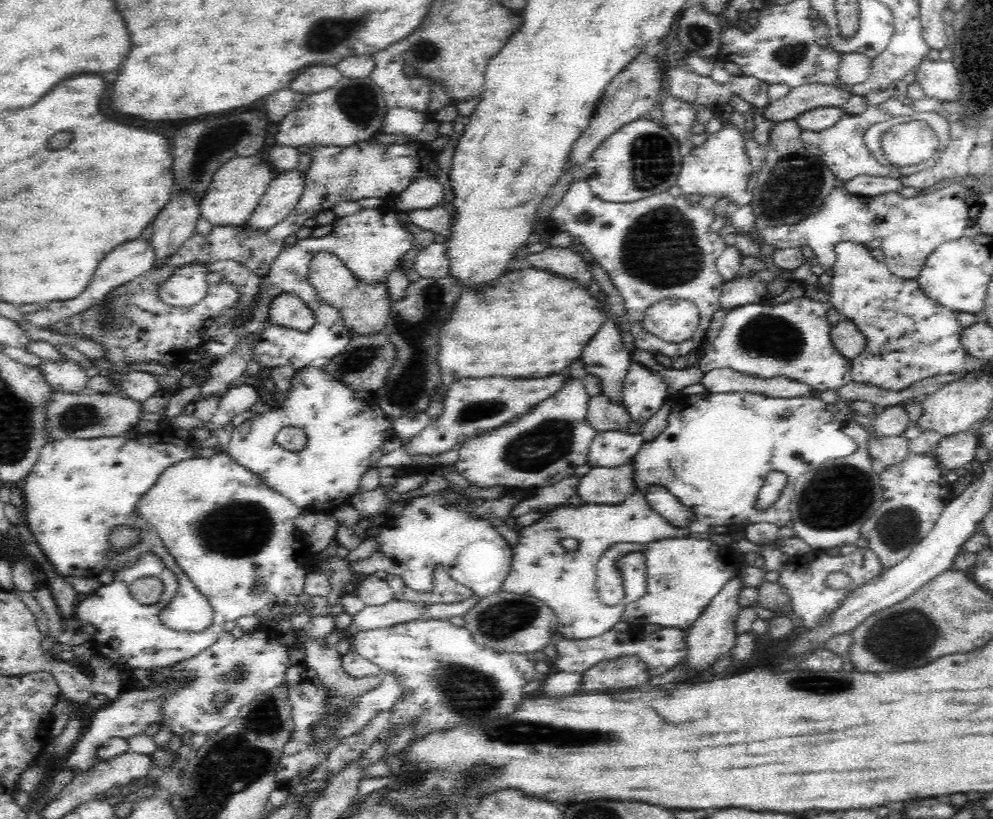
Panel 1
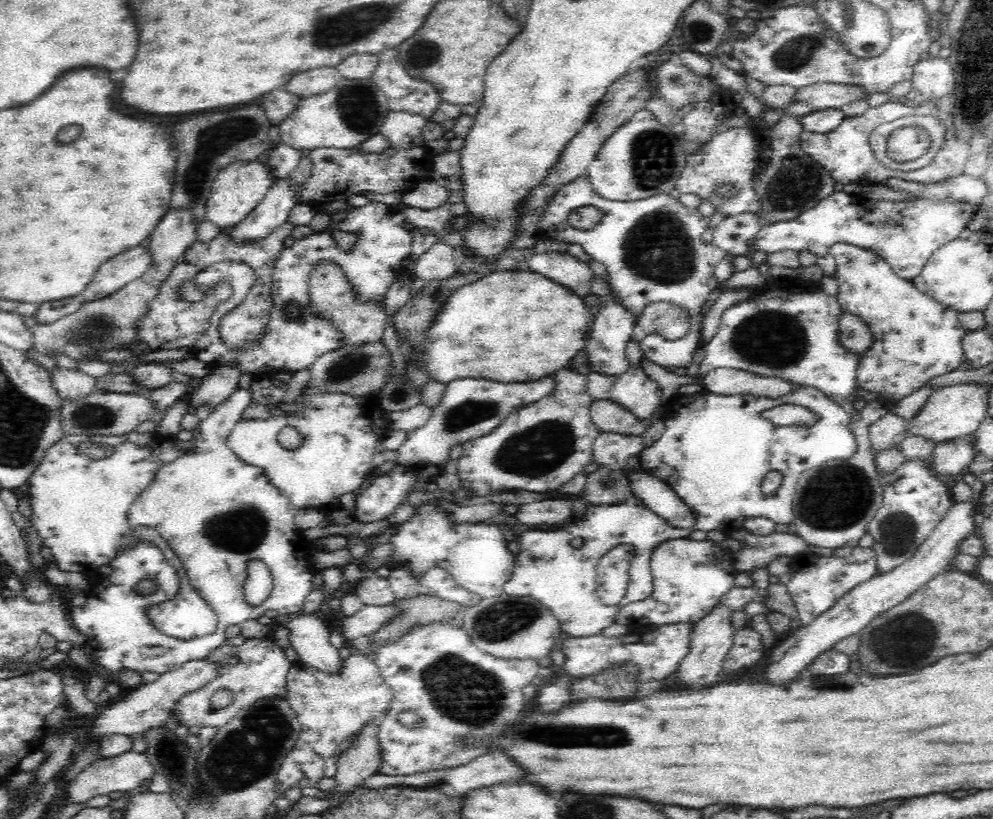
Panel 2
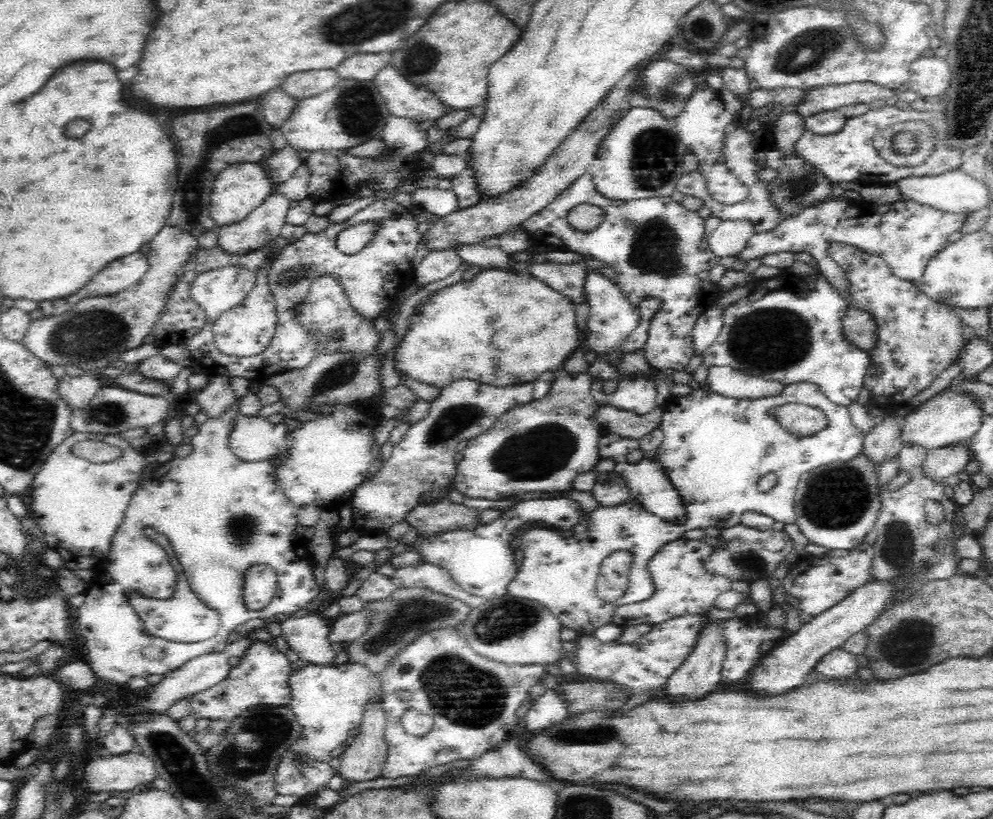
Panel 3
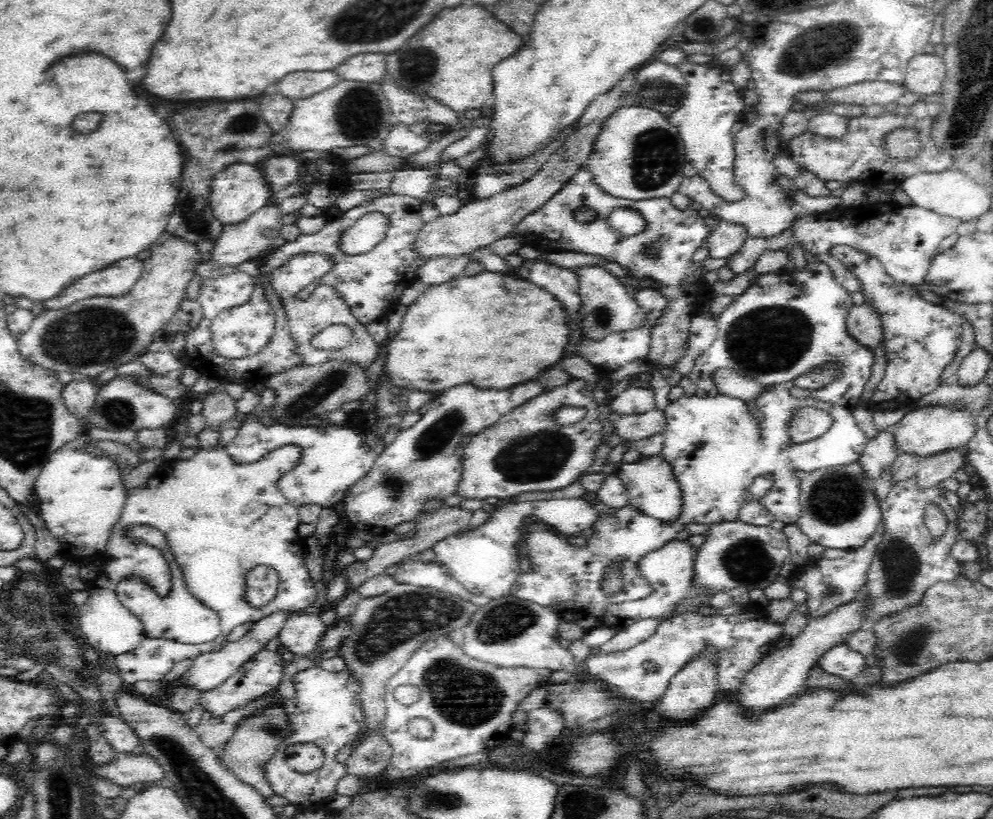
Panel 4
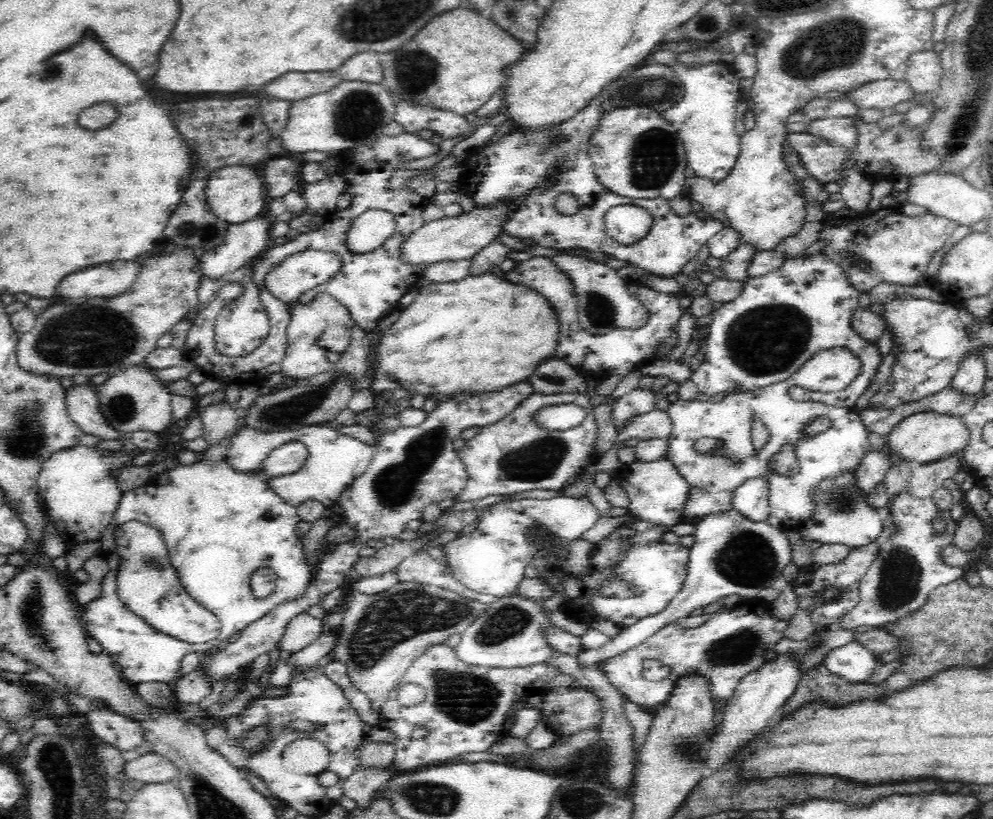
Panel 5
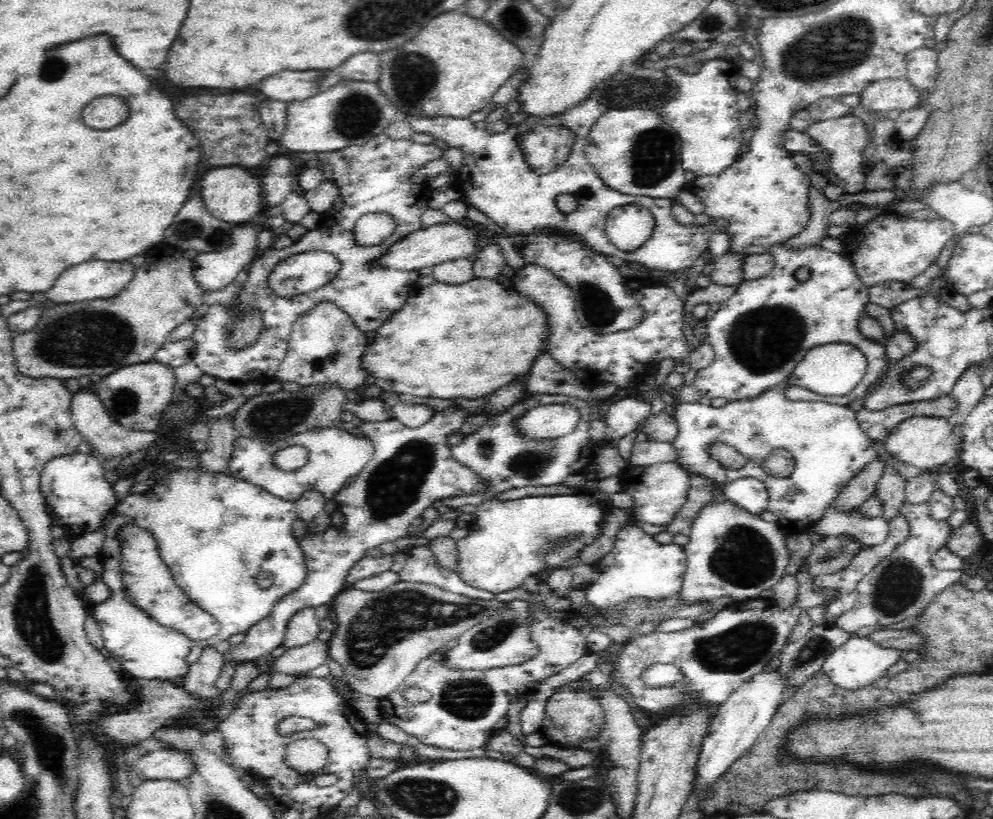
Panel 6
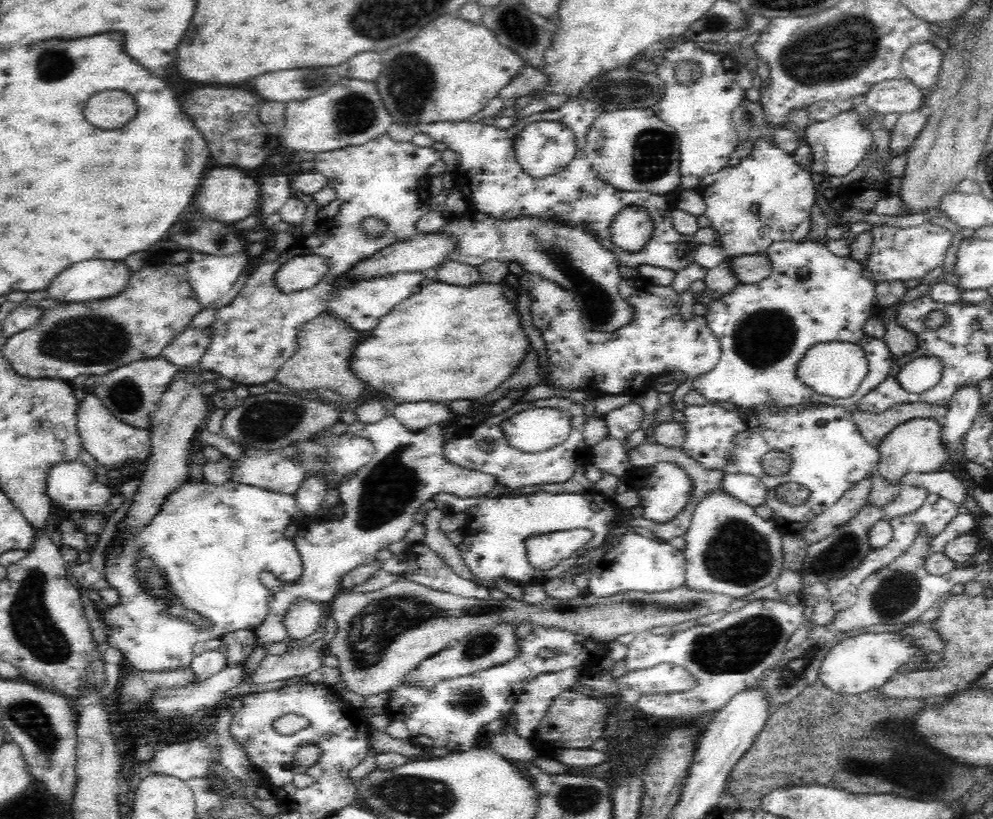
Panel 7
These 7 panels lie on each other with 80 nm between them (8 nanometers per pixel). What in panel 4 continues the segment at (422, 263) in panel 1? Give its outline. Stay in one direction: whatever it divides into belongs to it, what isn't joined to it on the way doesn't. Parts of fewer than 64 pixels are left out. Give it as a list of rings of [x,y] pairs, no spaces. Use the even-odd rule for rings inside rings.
[[[438,255],[425,259],[424,265],[417,270],[417,280],[424,284],[439,285],[456,277],[470,263],[466,255]]]

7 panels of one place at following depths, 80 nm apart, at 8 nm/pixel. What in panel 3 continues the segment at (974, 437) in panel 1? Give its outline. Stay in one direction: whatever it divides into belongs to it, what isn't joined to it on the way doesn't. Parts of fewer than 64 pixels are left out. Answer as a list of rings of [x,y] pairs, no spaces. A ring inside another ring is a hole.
[[[967,443],[941,446],[929,450],[923,468],[929,478],[943,482],[965,470],[972,459],[973,454]]]

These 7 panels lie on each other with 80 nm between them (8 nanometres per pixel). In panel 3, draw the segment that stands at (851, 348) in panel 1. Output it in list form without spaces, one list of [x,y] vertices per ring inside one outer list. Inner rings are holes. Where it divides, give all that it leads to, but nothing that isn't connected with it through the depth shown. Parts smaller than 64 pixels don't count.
[[[847,308],[842,323],[844,340],[864,352],[877,345],[877,328],[871,316],[863,310]]]

